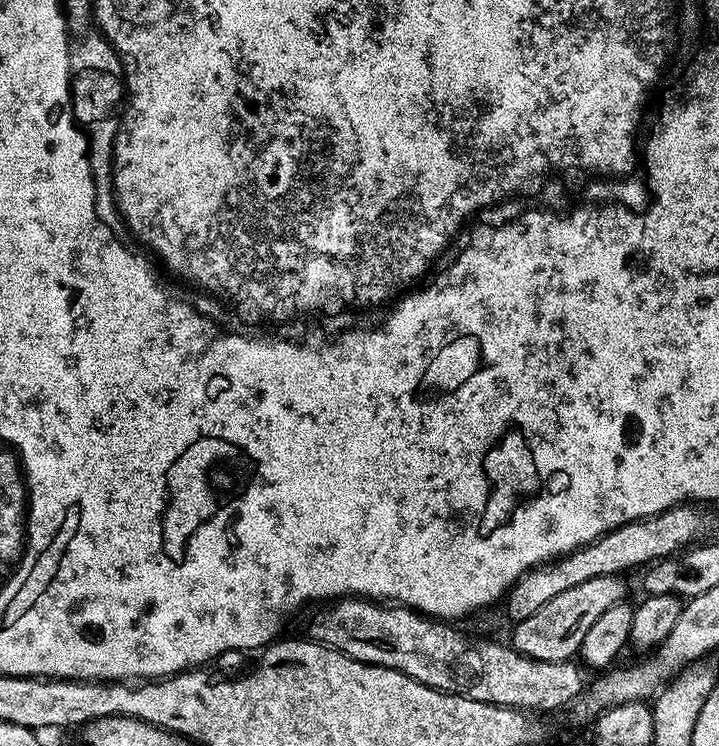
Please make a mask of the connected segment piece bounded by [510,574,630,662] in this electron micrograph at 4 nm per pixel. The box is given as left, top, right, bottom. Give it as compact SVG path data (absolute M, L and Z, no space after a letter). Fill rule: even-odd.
M623 575L602 576L600 578L586 578L586 582L582 582L579 586L570 586L570 590L562 590L562 594L550 598L550 602L538 606L538 610L534 610L534 614L530 614L530 618L515 621L510 637L512 647L516 648L522 654L526 654L535 660L542 662L562 662L563 660L572 660L579 653L582 646L582 638L586 638L586 633L590 630L590 626L594 626L594 622L606 610L610 610L610 606L618 606L625 603L629 599L628 588L630 592L630 584L624 581Z

